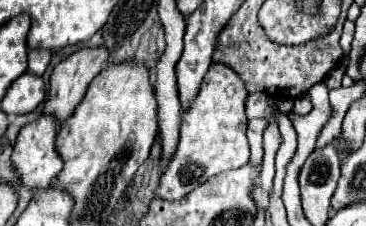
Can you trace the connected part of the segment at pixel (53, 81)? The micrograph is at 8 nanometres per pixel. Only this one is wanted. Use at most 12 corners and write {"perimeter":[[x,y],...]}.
{"perimeter":[[106,47],[58,63],[42,113],[66,121],[106,67]]}

